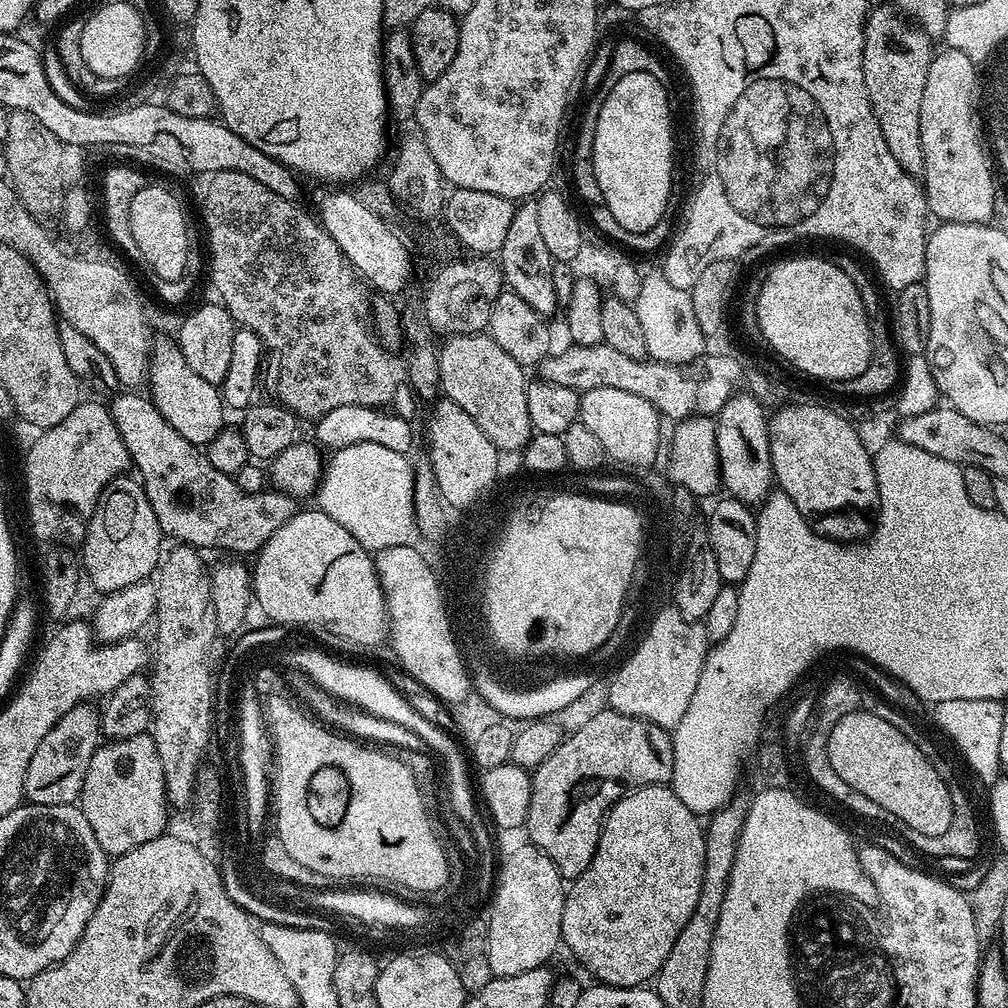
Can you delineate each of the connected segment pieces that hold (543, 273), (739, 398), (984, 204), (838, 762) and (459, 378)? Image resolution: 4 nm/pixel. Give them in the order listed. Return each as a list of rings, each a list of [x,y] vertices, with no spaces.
[[[524,202],[517,207],[506,234],[506,242],[502,242],[500,247],[498,263],[503,272],[503,283],[511,292],[518,294],[538,315],[552,318],[558,304],[552,273],[554,261],[538,227],[538,206],[535,202]]]
[[[737,391],[714,417],[716,449],[720,459],[722,488],[731,499],[741,500],[749,506],[759,505],[774,488],[770,438],[768,437],[769,413],[751,391]]]
[[[941,48],[941,52],[939,49],[933,55],[926,74],[926,86],[922,86],[920,137],[924,155],[924,197],[928,199],[929,213],[935,219],[937,216],[937,221],[986,224],[996,212],[997,177],[986,141],[975,135],[971,107],[968,106],[976,67],[957,48]]]
[[[857,710],[843,716],[838,726],[830,730],[828,757],[842,782],[858,790],[858,794],[866,794],[870,802],[878,802],[882,810],[900,819],[904,826],[921,834],[943,832],[949,819],[945,789],[950,784],[920,746],[885,719]]]
[[[485,333],[451,335],[439,349],[440,388],[443,395],[474,418],[495,447],[520,452],[534,435],[527,409],[526,378],[520,365]]]

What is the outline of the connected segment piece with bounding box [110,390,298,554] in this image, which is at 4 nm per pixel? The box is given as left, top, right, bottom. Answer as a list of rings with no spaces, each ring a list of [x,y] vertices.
[[[132,390],[123,394],[125,396],[116,396],[112,404],[110,403],[114,426],[118,426],[118,434],[122,434],[131,467],[140,471],[138,479],[144,486],[146,498],[154,510],[154,518],[158,518],[158,526],[165,537],[173,536],[181,545],[197,550],[221,544],[228,554],[256,554],[290,517],[296,515],[298,505],[293,497],[275,490],[244,492],[229,473],[214,470],[207,455],[197,445],[182,438],[182,434],[178,434],[178,430],[174,430],[174,426],[170,426],[166,418],[162,418],[162,414],[147,395],[135,396],[137,393]]]

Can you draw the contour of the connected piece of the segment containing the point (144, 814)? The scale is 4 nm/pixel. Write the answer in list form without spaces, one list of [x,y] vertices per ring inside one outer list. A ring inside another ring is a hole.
[[[151,735],[101,743],[94,758],[90,758],[90,770],[86,770],[86,782],[80,791],[78,807],[86,822],[90,822],[90,830],[94,830],[98,846],[102,846],[102,850],[112,858],[134,850],[134,846],[142,846],[142,842],[165,835],[170,805],[162,774],[162,758],[158,758],[158,746]]]

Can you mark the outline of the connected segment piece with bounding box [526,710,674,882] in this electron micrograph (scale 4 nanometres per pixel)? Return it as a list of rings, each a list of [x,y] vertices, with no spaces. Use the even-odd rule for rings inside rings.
[[[611,710],[594,715],[586,726],[569,731],[554,754],[550,754],[550,758],[546,758],[546,762],[539,764],[531,773],[532,793],[526,821],[526,833],[532,839],[529,840],[531,847],[542,850],[546,858],[554,862],[565,881],[578,879],[594,858],[608,811],[634,788],[645,788],[647,784],[667,785],[672,779],[673,770],[674,750],[669,729]]]

